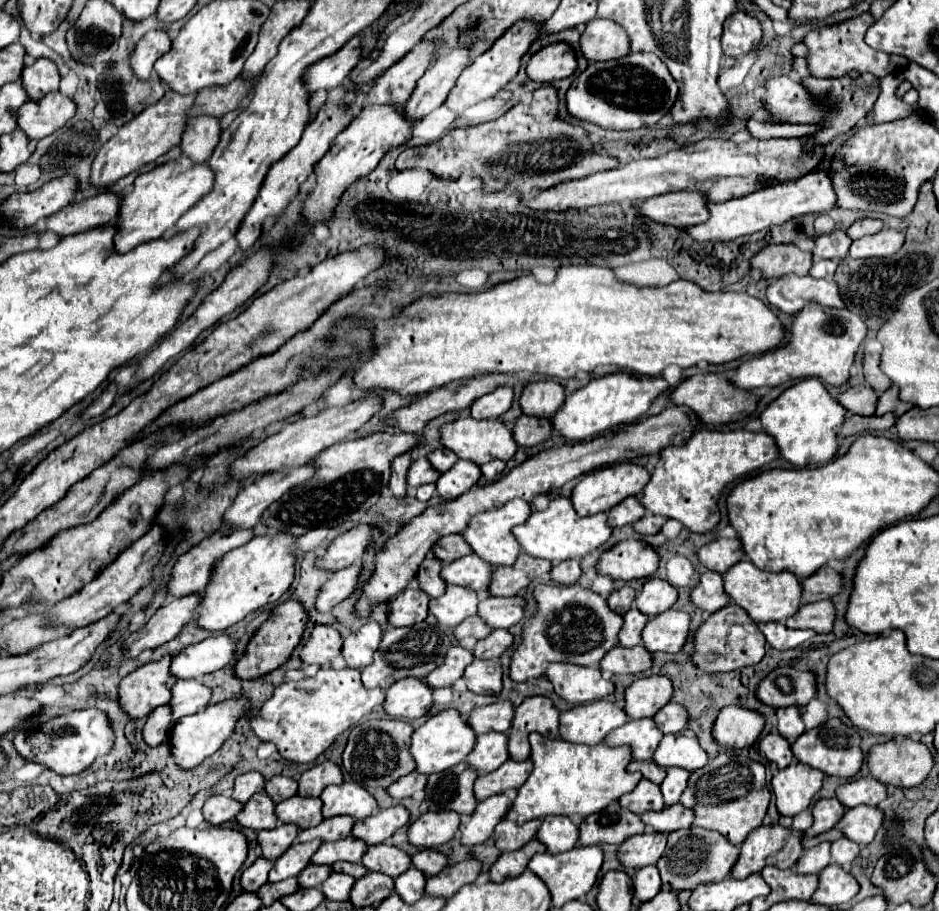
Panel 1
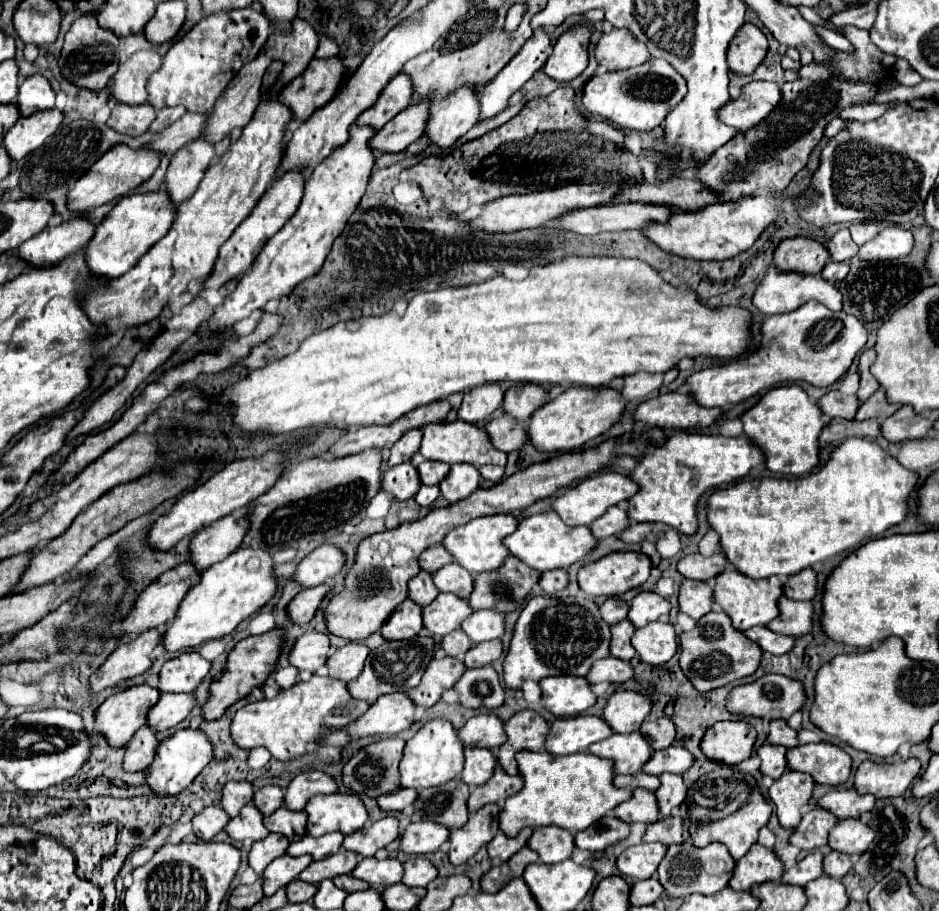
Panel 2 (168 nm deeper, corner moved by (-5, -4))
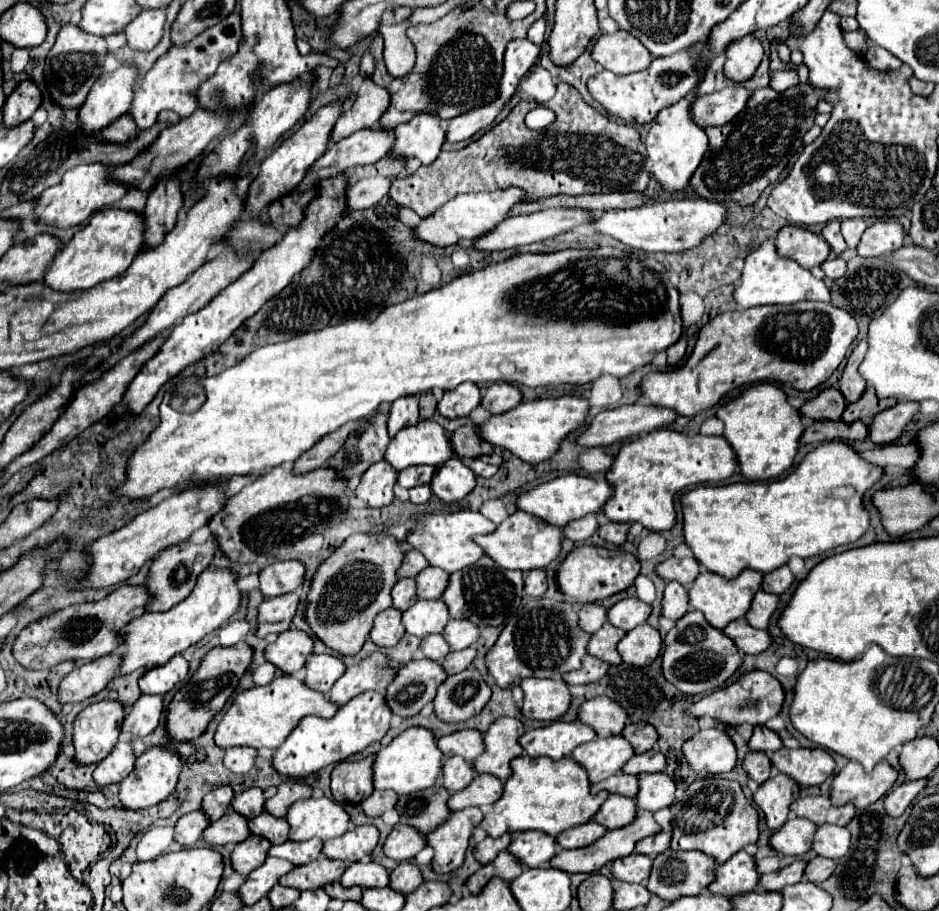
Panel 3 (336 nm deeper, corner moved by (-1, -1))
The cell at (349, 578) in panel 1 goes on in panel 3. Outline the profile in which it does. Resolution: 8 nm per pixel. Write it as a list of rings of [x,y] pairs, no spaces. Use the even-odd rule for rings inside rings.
[[[295,592],[291,594],[281,594],[275,598],[267,598],[259,606],[259,628],[257,636],[267,636],[267,634],[279,634],[289,630],[291,620],[295,618],[299,606],[299,596]]]

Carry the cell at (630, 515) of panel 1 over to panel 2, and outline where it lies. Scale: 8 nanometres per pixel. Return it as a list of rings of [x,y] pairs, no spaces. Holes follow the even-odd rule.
[[[615,505],[615,507],[609,507],[609,511],[605,511],[605,515],[595,519],[589,525],[589,529],[595,539],[607,539],[611,535],[621,533],[627,525],[629,525],[629,519],[625,519],[625,511]]]

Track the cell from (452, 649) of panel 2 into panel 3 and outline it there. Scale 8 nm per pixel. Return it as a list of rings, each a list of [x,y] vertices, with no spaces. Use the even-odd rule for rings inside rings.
[[[433,634],[433,636],[423,638],[423,642],[421,642],[421,652],[423,652],[429,660],[441,662],[441,660],[451,652],[451,648],[449,648],[449,644],[445,644],[445,640],[443,640],[441,634]]]

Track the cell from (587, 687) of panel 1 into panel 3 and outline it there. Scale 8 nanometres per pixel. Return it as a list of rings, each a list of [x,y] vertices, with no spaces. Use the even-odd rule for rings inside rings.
[[[525,678],[521,688],[525,692],[523,716],[531,720],[559,720],[571,706],[571,692],[563,678]]]

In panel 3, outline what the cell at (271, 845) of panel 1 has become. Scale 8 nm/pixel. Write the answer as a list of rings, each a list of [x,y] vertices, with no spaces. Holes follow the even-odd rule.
[[[249,836],[245,842],[239,842],[231,852],[231,864],[235,872],[249,874],[259,868],[269,852],[269,840],[261,840],[261,836]]]

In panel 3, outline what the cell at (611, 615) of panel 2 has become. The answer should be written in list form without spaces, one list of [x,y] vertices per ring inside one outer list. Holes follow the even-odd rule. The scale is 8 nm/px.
[[[599,602],[593,604],[585,604],[579,610],[579,626],[585,632],[597,632],[597,628],[601,628],[605,624],[605,616],[607,616],[607,608],[601,606]]]

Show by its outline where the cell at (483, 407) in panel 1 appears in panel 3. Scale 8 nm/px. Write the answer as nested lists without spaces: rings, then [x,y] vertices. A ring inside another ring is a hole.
[[[461,384],[453,392],[445,392],[437,410],[445,418],[467,418],[473,408],[477,408],[481,402],[481,392],[475,384]]]

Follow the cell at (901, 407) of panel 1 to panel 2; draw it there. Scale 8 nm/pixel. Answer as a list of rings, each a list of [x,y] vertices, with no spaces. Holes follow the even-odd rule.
[[[879,389],[875,391],[875,395],[871,395],[865,403],[861,403],[857,415],[855,415],[855,421],[863,421],[863,419],[869,419],[869,417],[875,417],[879,421],[887,419],[889,415],[893,415],[895,411],[899,409],[899,405],[891,405],[887,399],[885,399],[885,391]]]

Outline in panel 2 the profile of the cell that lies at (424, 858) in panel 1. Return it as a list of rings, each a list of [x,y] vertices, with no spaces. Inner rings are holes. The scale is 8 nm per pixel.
[[[409,857],[403,869],[403,883],[409,887],[427,887],[437,877],[437,869],[425,857]]]

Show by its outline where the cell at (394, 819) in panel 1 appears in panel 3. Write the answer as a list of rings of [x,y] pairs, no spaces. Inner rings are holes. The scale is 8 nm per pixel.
[[[373,824],[357,826],[339,838],[327,840],[323,846],[323,854],[327,858],[359,862],[361,858],[369,856],[375,850],[377,842],[379,842],[379,830]]]

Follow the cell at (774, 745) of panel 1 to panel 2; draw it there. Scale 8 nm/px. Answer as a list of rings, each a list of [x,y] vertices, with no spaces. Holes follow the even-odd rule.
[[[769,743],[761,745],[757,751],[757,755],[761,759],[759,771],[771,779],[779,779],[787,769],[785,751],[787,751],[785,747],[777,747],[777,745],[769,745]]]

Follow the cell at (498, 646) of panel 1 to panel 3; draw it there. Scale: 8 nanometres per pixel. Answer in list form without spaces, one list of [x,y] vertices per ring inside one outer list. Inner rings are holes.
[[[469,646],[465,650],[459,650],[459,652],[449,652],[445,662],[443,662],[443,668],[447,670],[447,674],[457,674],[465,668],[469,668],[473,664],[477,656],[477,648],[475,646]]]

